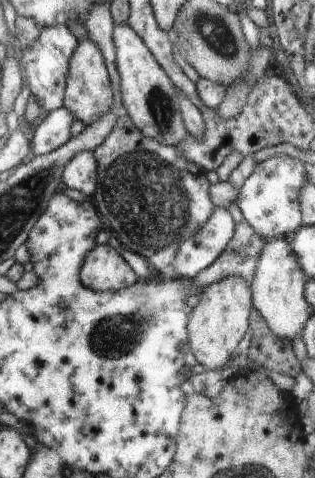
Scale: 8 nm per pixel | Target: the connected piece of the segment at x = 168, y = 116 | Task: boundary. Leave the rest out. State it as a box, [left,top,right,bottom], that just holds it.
[113,24,188,147]

